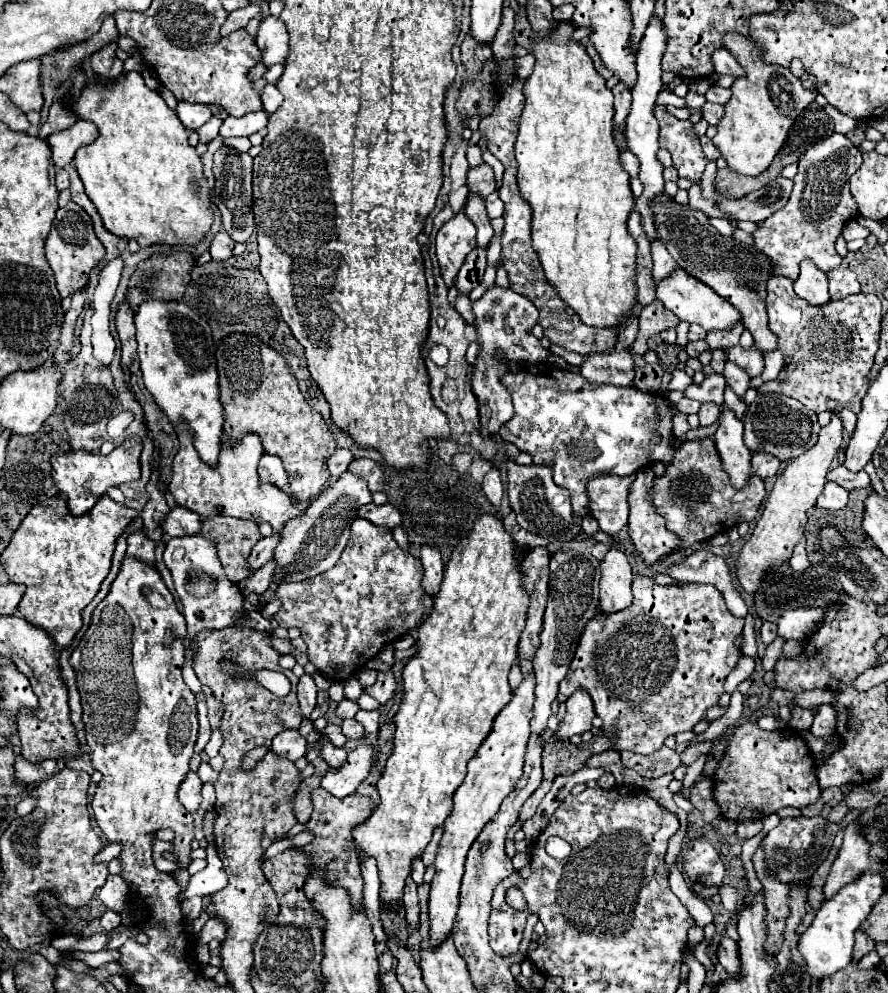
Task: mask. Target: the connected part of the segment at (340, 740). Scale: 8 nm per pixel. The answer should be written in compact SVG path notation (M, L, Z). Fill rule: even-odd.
M329 723L321 734L326 735L336 747L343 747L346 742L346 737L341 732L340 726Z

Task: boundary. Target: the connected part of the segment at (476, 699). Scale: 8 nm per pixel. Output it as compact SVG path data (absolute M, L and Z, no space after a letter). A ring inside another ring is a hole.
M481 514L471 534L453 550L435 608L417 628L417 652L403 668L403 702L395 714L395 740L387 766L377 782L381 804L375 812L353 830L353 840L365 856L373 856L379 866L381 900L399 902L405 888L405 878L411 874L411 860L419 858L429 844L433 830L445 822L453 808L453 792L463 784L467 762L475 756L479 744L491 732L491 724L501 708L513 698L507 676L517 660L517 642L525 626L529 594L523 586L519 544L505 530L505 524L493 514Z

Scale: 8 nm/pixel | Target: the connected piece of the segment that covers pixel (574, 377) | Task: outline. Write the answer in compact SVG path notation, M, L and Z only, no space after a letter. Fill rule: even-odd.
M547 364L523 366L517 374L507 372L501 382L511 392L515 406L513 418L499 430L501 438L513 442L523 452L529 452L535 464L551 468L555 484L569 490L575 514L587 514L587 496L583 494L587 482L597 474L631 476L643 466L649 466L653 462L667 464L671 462L671 458L675 458L677 438L673 434L673 416L679 410L661 394L647 394L633 386L595 386L585 382L581 374L547 368Z

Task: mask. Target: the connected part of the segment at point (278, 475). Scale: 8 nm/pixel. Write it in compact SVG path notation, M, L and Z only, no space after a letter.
M265 454L259 462L259 478L261 482L271 482L275 486L279 486L281 490L285 490L287 494L291 494L287 482L287 472L283 470L283 462L279 456L271 456L271 454Z

